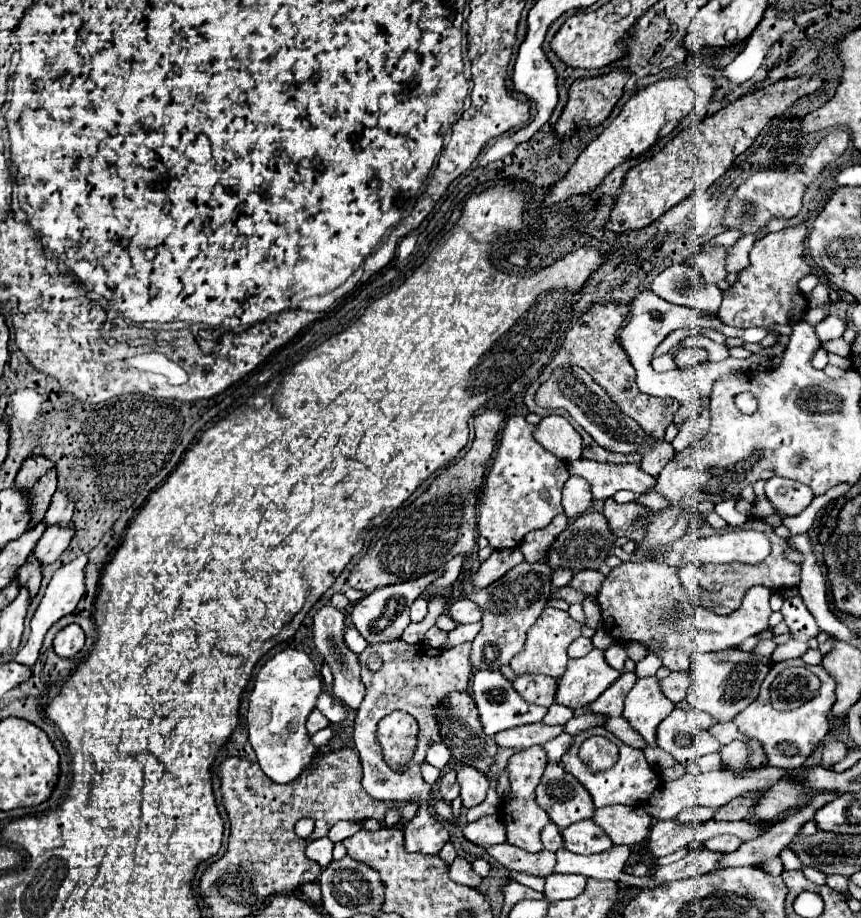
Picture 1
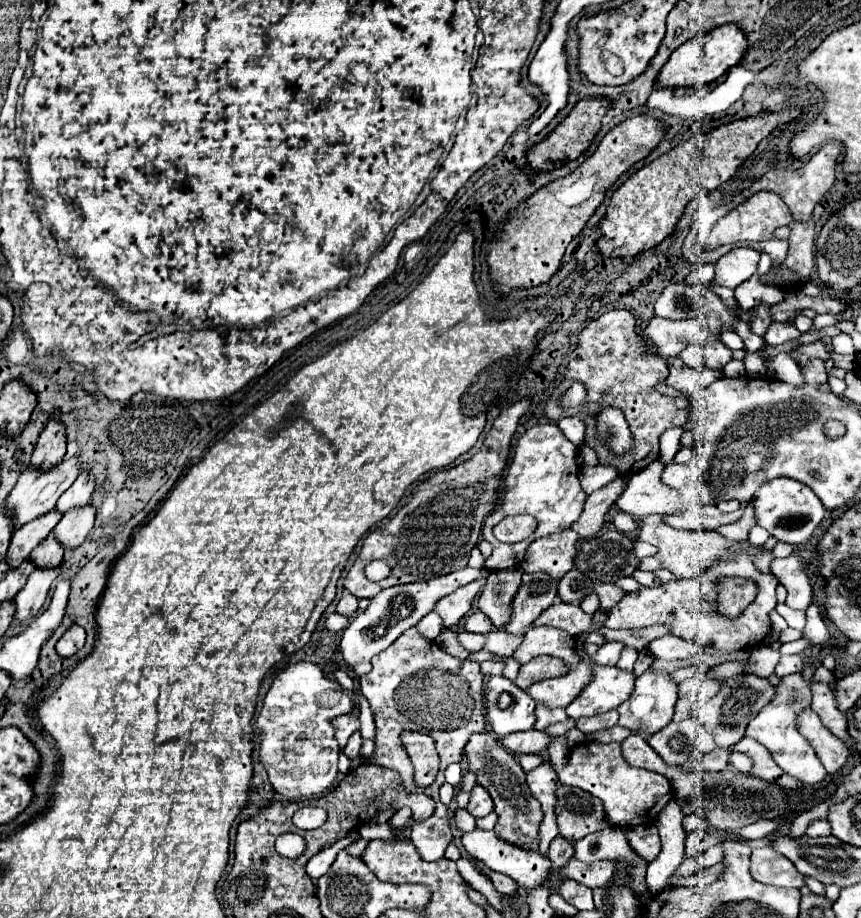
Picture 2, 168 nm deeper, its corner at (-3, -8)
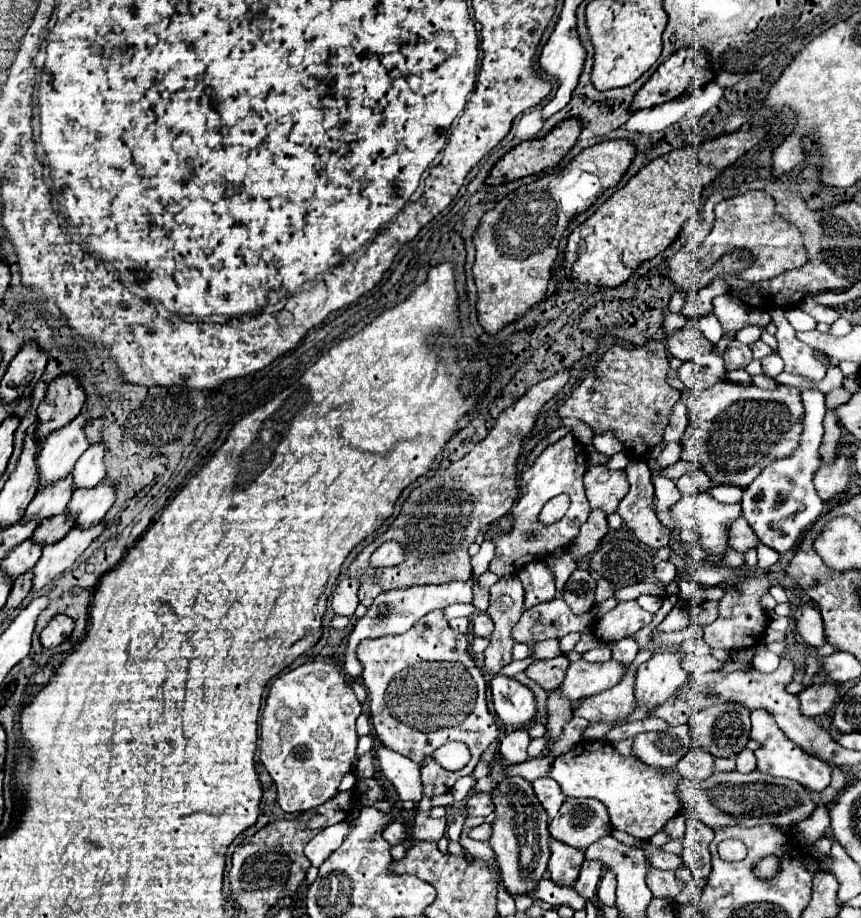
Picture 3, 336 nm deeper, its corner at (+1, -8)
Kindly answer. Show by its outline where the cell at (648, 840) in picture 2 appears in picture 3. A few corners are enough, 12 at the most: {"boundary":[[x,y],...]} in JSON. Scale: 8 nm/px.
{"boundary":[[638,840],[652,868],[676,870],[682,858],[650,840]]}

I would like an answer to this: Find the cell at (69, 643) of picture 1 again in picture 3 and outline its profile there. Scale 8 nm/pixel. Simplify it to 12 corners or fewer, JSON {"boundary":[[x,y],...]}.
{"boundary":[[60,614],[40,636],[44,648],[56,648],[70,638],[74,620]]}

